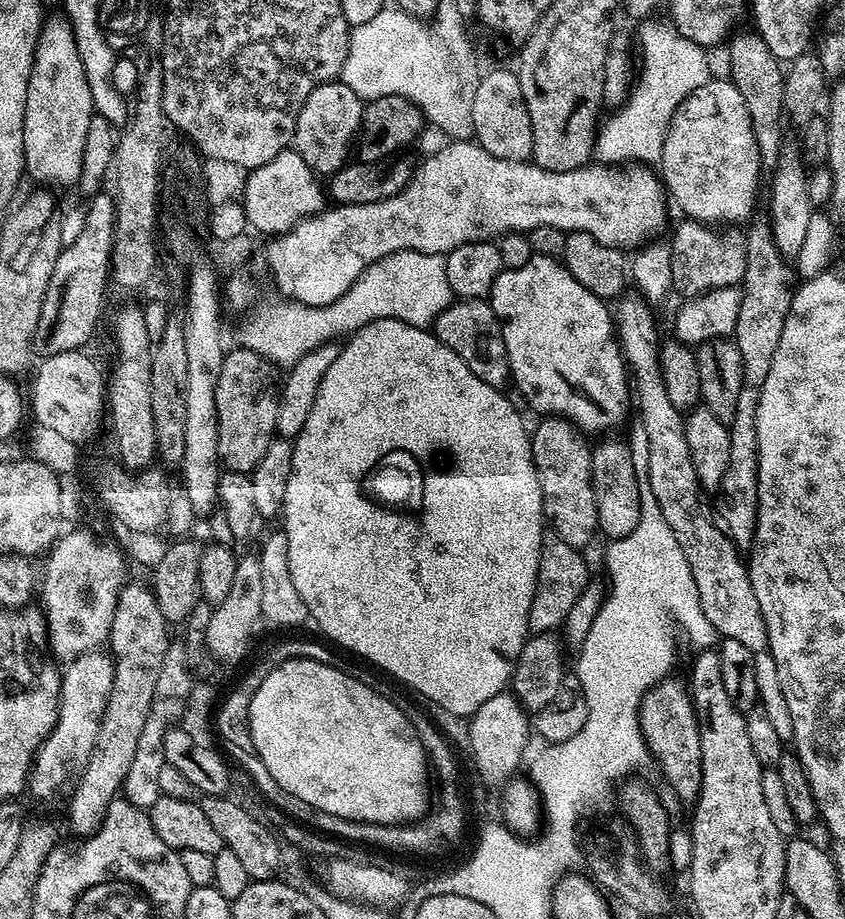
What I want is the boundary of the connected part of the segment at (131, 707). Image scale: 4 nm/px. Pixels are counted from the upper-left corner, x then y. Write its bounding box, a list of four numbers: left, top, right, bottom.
[68,583,170,838]

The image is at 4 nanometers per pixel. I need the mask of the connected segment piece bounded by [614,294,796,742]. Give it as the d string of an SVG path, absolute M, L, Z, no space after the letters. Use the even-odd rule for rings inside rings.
M643 295L619 297L620 309L615 309L614 320L618 325L618 339L620 351L624 353L627 367L630 369L631 379L634 381L634 404L640 407L639 427L644 433L648 443L648 470L646 473L646 486L654 494L658 506L662 510L662 518L674 530L674 538L678 538L678 546L682 546L682 554L686 554L686 562L690 562L690 574L694 574L694 582L698 586L698 602L702 602L702 614L710 618L710 626L723 638L734 638L734 642L742 642L750 646L754 654L754 670L758 678L758 706L770 718L778 738L785 742L795 737L794 718L790 718L790 706L786 706L786 694L782 694L782 682L778 682L778 670L774 666L772 652L768 648L768 635L766 622L762 618L762 610L758 606L758 594L754 594L754 586L748 577L748 566L741 549L722 530L718 530L715 519L704 513L700 505L702 489L700 480L696 477L694 462L690 462L690 446L686 446L686 430L684 429L685 417L681 409L670 402L666 394L666 386L662 382L662 366L660 365L660 345L662 335L656 329L656 320L648 309L649 301Z

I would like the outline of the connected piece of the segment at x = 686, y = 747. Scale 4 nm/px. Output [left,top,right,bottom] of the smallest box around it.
[640,678,702,806]

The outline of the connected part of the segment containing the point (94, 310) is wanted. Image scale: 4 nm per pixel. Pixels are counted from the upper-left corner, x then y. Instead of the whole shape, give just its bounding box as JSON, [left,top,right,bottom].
[39,194,116,352]

